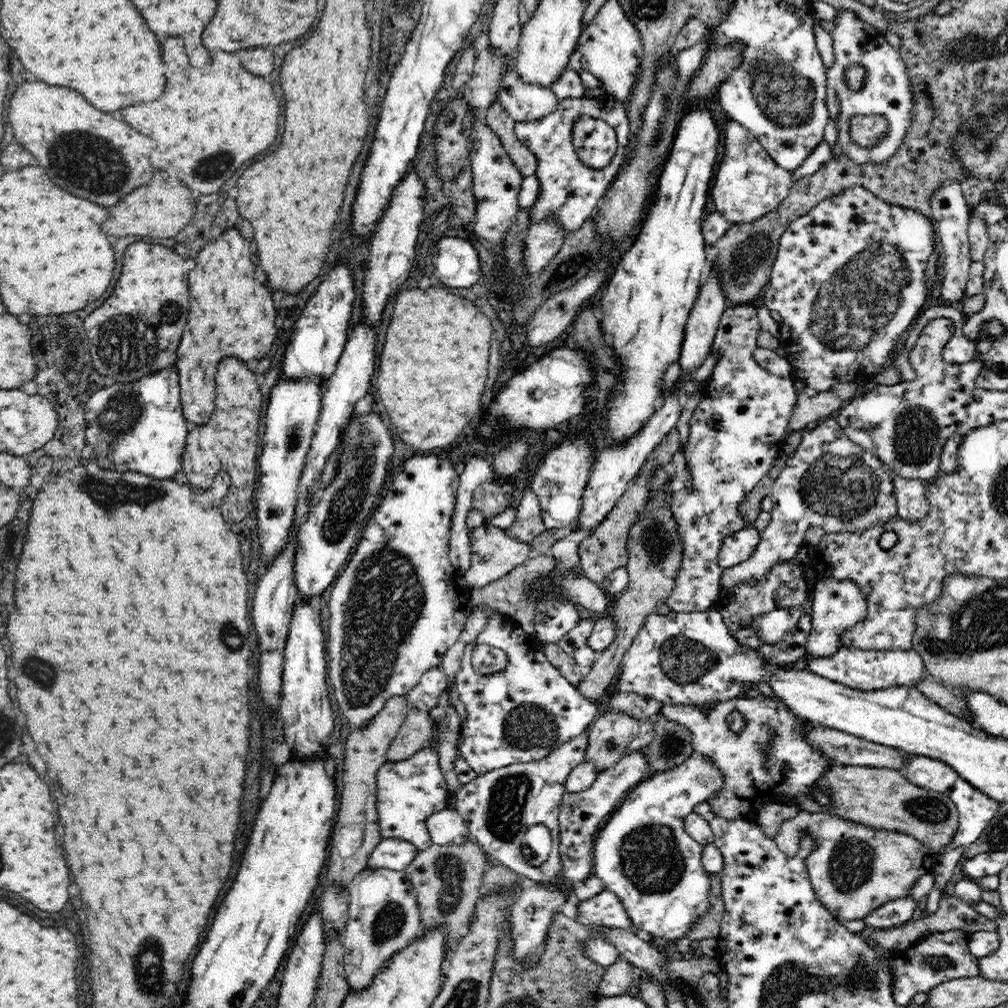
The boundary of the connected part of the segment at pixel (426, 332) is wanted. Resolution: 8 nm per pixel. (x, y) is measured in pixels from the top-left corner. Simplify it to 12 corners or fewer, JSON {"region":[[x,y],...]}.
{"region":[[444,288],[396,296],[378,394],[446,448],[482,402],[492,326]]}

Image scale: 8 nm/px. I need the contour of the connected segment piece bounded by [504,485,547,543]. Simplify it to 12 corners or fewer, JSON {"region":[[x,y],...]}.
{"region":[[531,486],[523,491],[518,518],[504,532],[530,543],[547,528]]}

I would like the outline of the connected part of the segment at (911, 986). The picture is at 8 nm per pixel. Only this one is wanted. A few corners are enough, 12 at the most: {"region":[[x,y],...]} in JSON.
{"region":[[963,930],[890,951],[903,1006],[948,980],[980,975]]}

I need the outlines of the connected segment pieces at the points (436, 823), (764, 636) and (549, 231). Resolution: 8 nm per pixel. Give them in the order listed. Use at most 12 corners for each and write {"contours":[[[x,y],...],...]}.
{"contours":[[[456,809],[426,820],[433,844],[454,846],[471,840]],[[797,608],[759,614],[752,622],[765,644],[780,643],[802,616]],[[557,220],[532,222],[523,270],[541,273],[566,236]]]}

